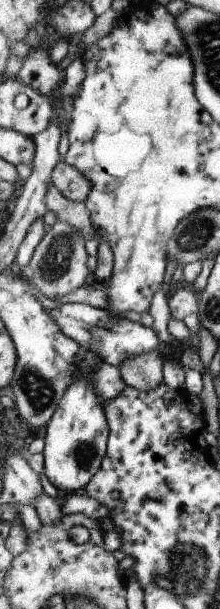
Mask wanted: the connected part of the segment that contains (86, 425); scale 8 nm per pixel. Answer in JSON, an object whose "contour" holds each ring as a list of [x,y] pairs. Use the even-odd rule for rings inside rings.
{"contour":[[[82,346],[78,353],[77,365],[79,370],[73,379],[74,385],[66,391],[66,395],[46,426],[44,455],[45,472],[50,483],[55,485],[62,493],[84,492],[88,484],[100,471],[102,462],[107,454],[110,428],[106,419],[105,401],[98,395],[96,385],[92,381],[95,372],[104,361],[94,350]]]}

